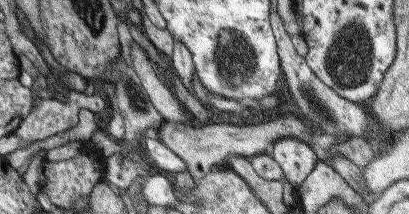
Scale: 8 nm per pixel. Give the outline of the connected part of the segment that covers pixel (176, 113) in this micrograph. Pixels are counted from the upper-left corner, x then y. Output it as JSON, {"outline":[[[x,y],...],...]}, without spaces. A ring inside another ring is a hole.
{"outline":[[[134,42],[131,52],[135,72],[141,79],[149,100],[161,113],[165,122],[184,123],[188,119],[191,119],[189,111],[177,99],[176,95],[173,95],[171,90],[164,85],[164,81],[161,81],[153,66],[151,66],[146,51]]]}

